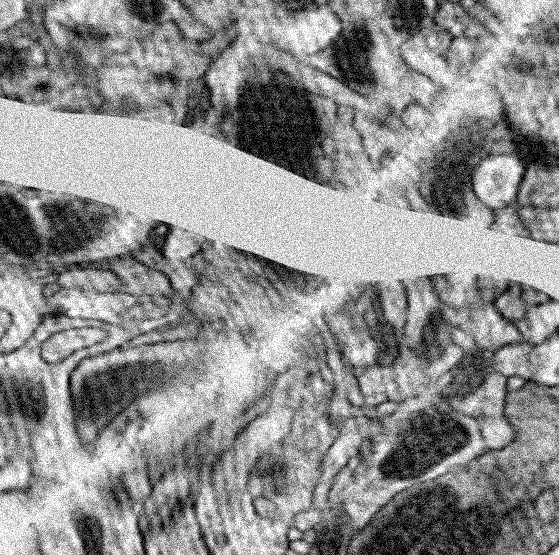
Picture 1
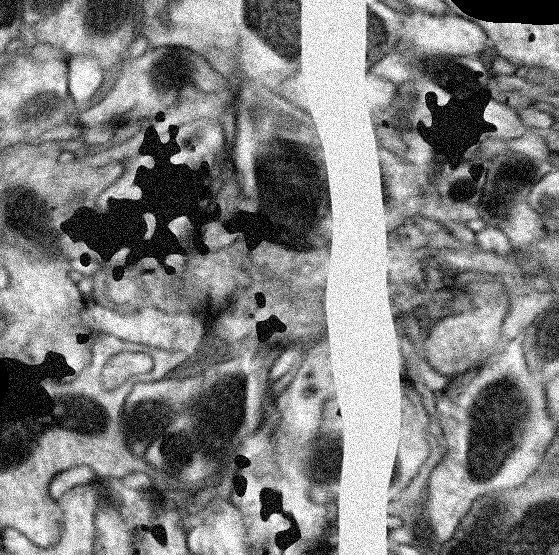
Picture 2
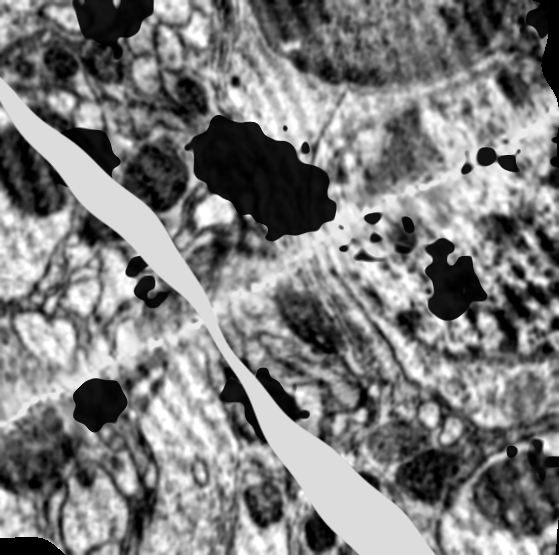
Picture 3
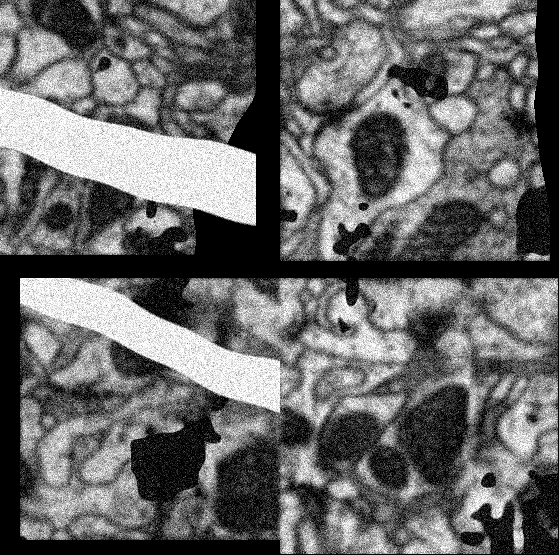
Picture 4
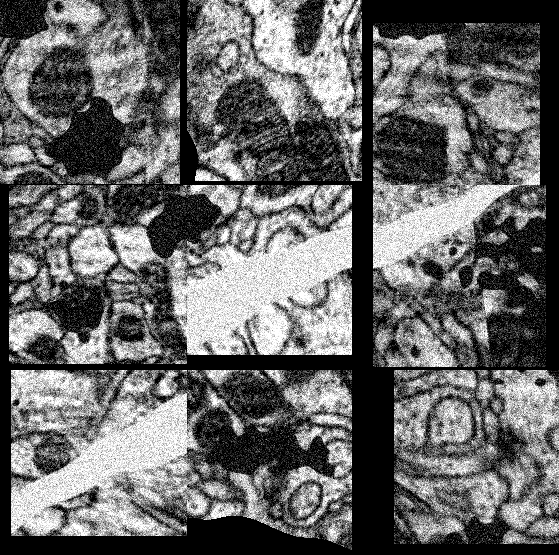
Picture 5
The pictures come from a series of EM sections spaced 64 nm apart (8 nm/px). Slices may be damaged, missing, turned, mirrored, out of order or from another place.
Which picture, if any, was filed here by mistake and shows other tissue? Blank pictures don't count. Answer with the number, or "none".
3

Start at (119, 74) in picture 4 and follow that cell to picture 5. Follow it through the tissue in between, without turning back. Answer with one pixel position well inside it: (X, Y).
(91, 254)

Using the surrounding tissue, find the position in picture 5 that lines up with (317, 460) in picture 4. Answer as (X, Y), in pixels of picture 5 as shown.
(276, 410)

